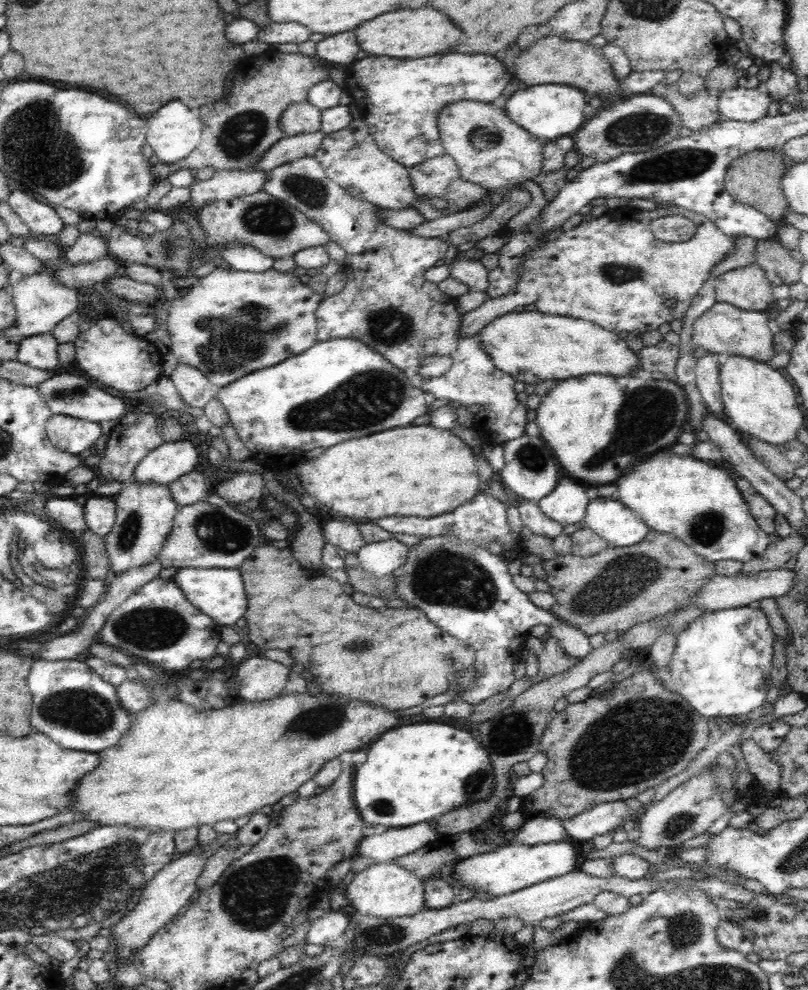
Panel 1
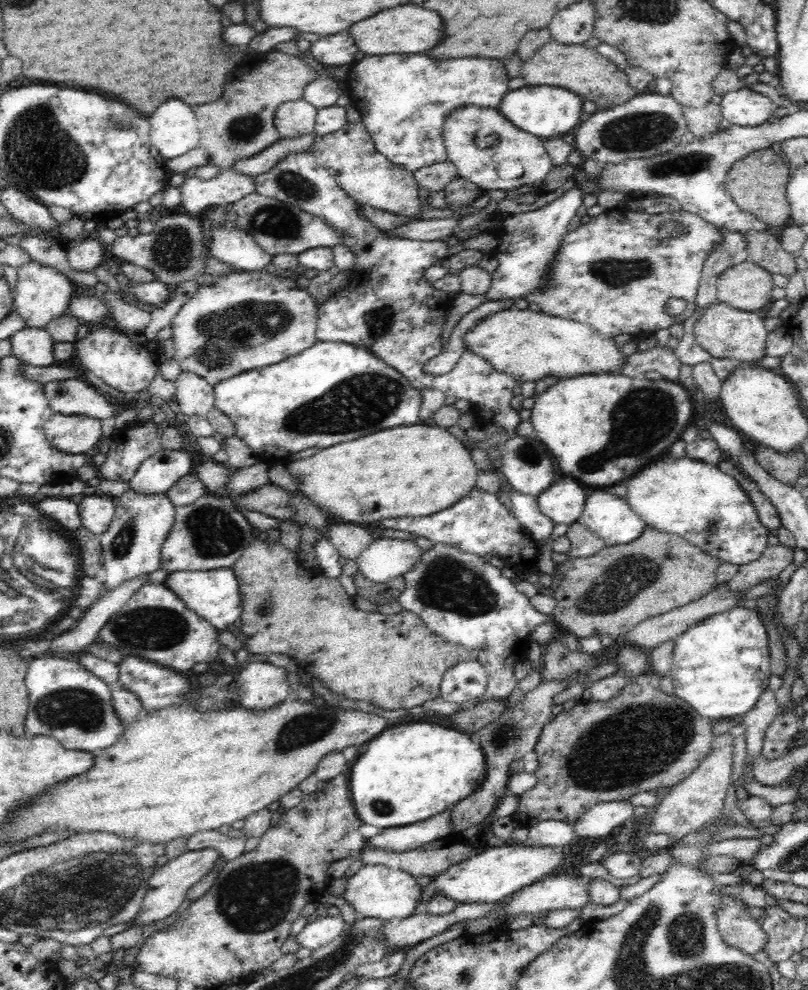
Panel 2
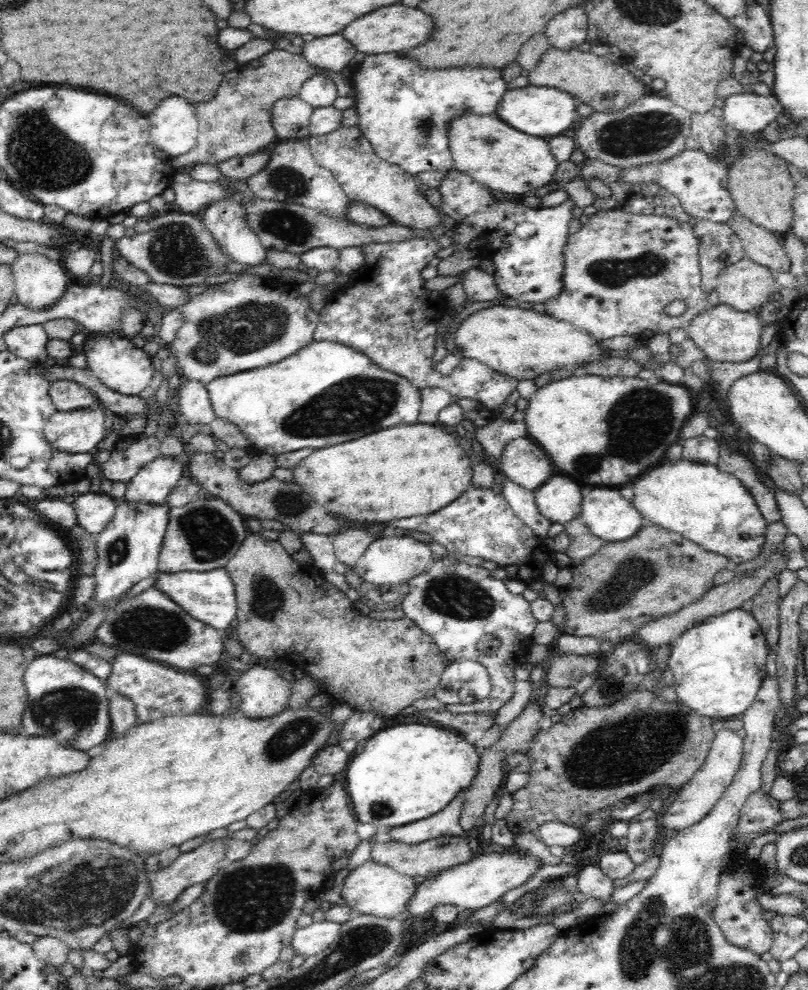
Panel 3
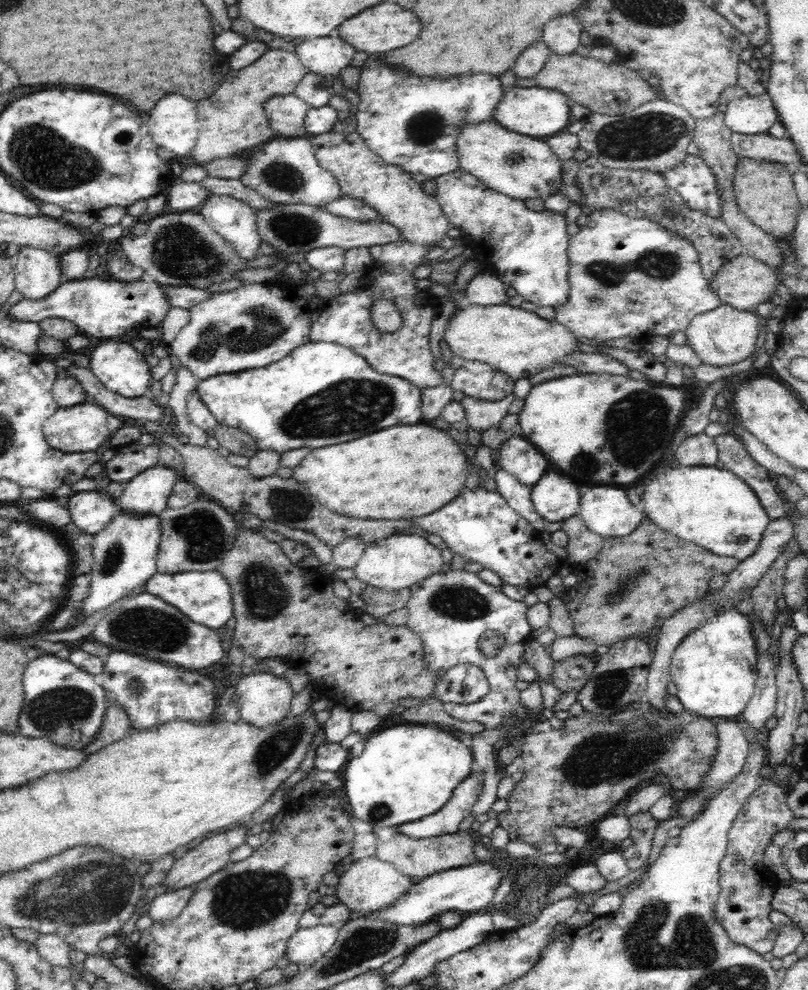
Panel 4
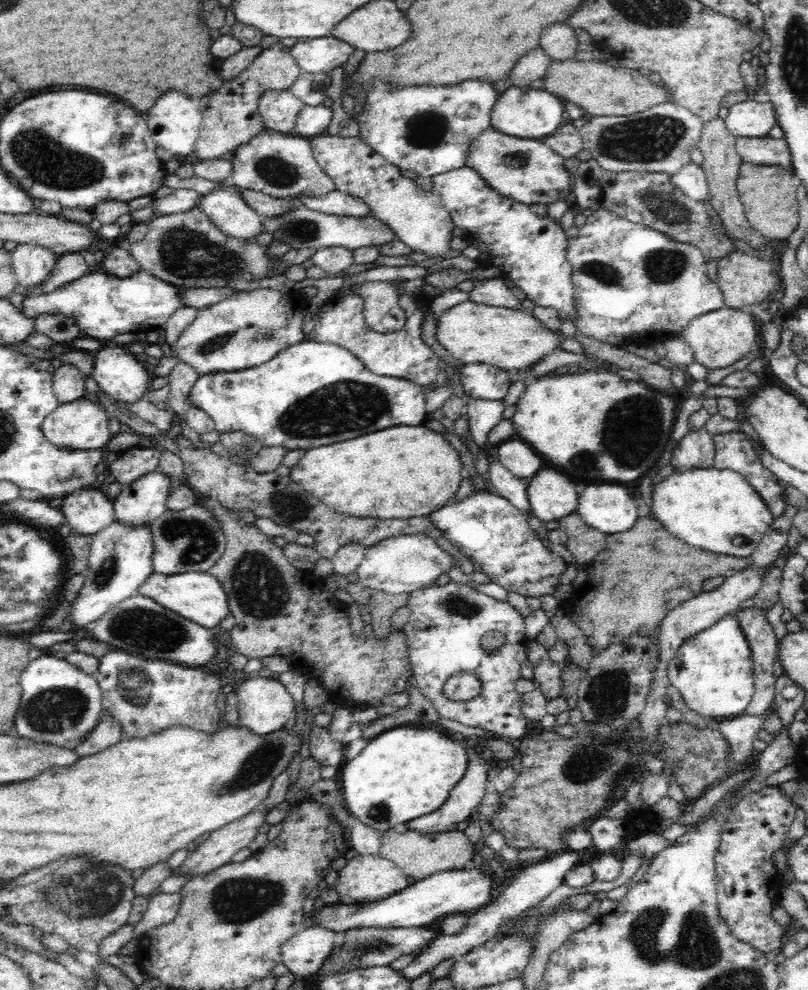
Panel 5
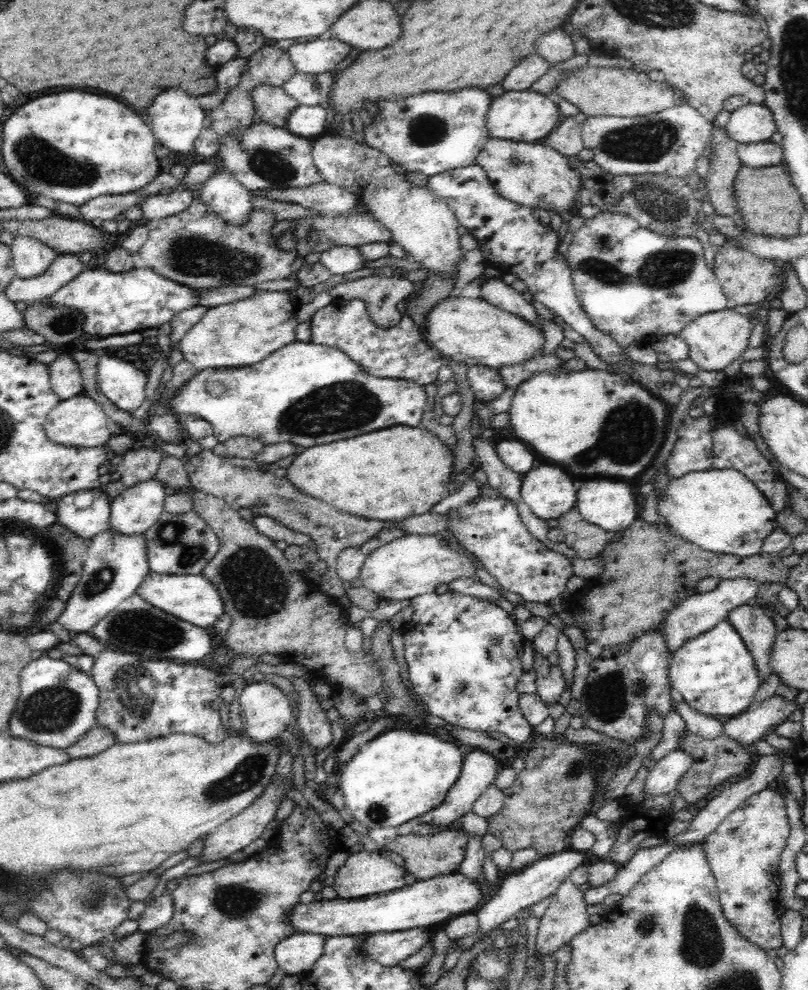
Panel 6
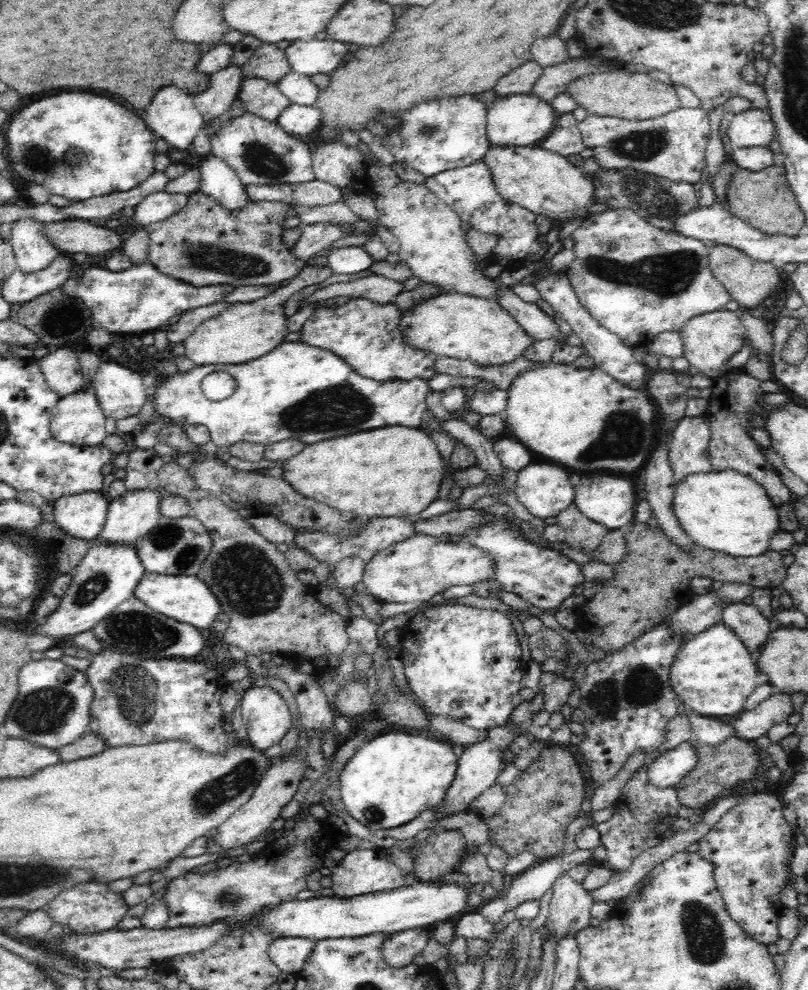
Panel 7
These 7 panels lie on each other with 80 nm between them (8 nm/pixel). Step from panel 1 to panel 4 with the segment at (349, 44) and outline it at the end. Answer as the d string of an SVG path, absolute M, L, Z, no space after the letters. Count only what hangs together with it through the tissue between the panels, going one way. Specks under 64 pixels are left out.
M339 36L310 37L295 48L302 66L309 72L329 78L332 94L340 97L344 97L345 87L339 72L350 64L355 52L357 50Z

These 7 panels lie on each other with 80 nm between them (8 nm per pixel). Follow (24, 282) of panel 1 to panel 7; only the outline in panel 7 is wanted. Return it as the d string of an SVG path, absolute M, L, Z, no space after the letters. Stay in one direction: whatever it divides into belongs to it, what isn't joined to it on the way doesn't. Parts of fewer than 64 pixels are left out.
M32 218L16 219L12 222L10 244L16 257L16 266L28 274L44 270L62 252L44 235L44 223Z

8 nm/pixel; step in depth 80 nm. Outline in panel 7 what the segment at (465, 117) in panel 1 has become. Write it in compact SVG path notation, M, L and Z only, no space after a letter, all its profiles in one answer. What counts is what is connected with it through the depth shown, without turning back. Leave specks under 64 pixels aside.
M489 146L481 159L488 165L495 188L502 198L523 206L556 223L588 217L594 201L594 183L576 168L576 160L535 146Z

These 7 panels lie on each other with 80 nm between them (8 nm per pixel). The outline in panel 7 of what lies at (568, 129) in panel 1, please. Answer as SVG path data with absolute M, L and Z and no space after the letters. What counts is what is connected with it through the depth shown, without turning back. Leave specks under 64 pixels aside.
M512 94L497 98L487 112L487 138L489 146L535 146L548 137L556 111L551 103L535 94Z

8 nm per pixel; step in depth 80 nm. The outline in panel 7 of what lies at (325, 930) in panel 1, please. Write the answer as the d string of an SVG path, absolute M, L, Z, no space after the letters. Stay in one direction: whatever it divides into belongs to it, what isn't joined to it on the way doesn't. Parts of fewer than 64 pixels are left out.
M278 937L268 946L268 957L280 971L295 974L311 958L315 942L313 938Z

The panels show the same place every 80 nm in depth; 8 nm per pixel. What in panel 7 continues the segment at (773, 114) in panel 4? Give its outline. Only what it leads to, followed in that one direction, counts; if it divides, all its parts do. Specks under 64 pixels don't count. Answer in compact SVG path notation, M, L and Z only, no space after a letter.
M750 108L730 116L728 138L735 149L769 146L774 140L775 124L768 110Z

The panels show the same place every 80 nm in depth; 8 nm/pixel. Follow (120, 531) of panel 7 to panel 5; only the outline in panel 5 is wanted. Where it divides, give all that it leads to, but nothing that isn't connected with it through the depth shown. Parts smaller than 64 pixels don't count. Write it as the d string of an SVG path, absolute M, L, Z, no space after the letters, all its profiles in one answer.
M158 470L136 478L113 500L115 521L126 526L148 526L167 509L172 486L168 476Z

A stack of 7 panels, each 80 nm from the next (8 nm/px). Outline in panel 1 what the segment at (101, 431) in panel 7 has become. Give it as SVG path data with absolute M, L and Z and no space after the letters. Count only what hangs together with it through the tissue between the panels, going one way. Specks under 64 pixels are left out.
M53 415L45 429L51 444L70 455L78 455L94 446L103 434L100 423L63 415Z

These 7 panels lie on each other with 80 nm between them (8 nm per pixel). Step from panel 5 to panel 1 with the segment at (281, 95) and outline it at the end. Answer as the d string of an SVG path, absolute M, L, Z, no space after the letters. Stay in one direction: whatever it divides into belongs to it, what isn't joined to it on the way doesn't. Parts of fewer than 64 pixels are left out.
M307 100L289 104L279 120L279 127L286 136L312 134L318 132L320 125L321 110Z

